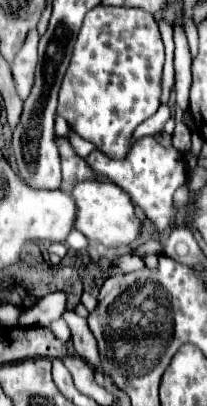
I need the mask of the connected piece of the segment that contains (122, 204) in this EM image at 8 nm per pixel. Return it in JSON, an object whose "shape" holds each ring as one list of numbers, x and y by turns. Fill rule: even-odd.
{"shape":[[83,180,73,188,73,200,77,204,75,228,83,232,93,244,99,242,107,248,131,246,141,236,143,222,135,214,135,206,129,196,109,180]]}

